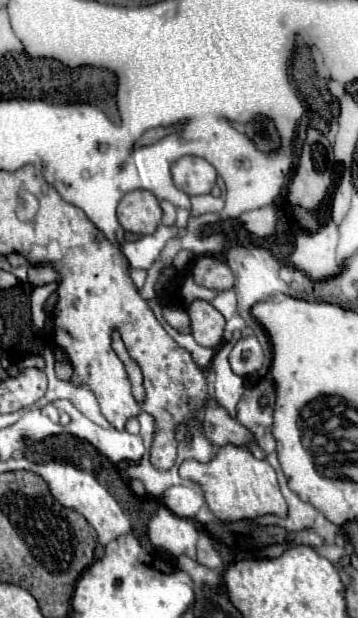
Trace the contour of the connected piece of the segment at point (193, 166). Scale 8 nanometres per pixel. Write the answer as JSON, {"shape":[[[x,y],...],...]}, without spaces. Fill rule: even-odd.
{"shape":[[[184,156],[172,166],[174,184],[194,196],[194,194],[210,194],[212,186],[216,184],[216,170],[210,162],[198,156]]]}

